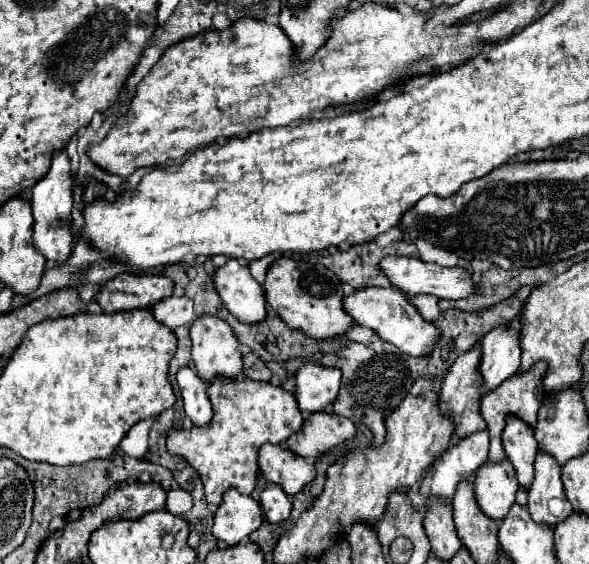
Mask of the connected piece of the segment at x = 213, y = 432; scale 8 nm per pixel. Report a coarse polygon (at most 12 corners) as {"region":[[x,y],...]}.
{"region":[[216,377],[208,425],[172,429],[188,461],[218,505],[250,495],[258,449],[298,431],[294,393]]}

